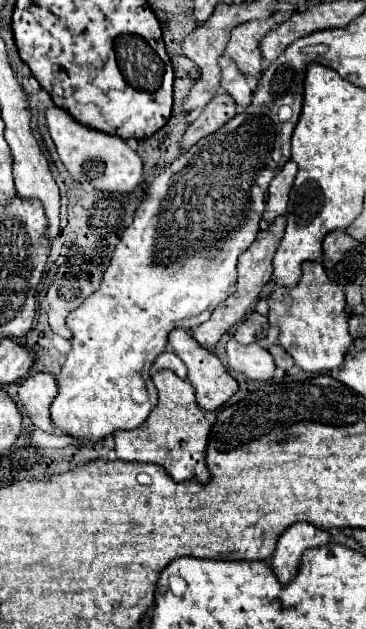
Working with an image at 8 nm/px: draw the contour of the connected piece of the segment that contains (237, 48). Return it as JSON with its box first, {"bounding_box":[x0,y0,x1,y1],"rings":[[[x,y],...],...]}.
{"bounding_box":[226,17,276,75],"rings":[[[266,17],[266,19],[254,19],[248,23],[242,23],[232,31],[232,37],[226,45],[226,53],[234,59],[240,73],[258,75],[262,71],[260,67],[262,53],[258,45],[260,45],[260,39],[274,27],[276,27],[274,17]]]}

